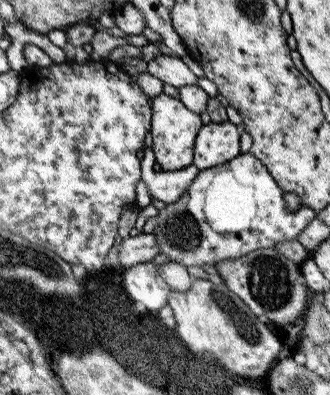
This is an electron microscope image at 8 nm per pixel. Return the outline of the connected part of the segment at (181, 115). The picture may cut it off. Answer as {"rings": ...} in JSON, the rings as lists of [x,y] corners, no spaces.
{"rings":[[[164,93],[152,99],[150,108],[152,108],[150,131],[154,141],[151,150],[154,153],[154,161],[158,162],[164,171],[174,171],[192,164],[198,130],[203,126],[200,116],[186,108],[179,99]]]}

